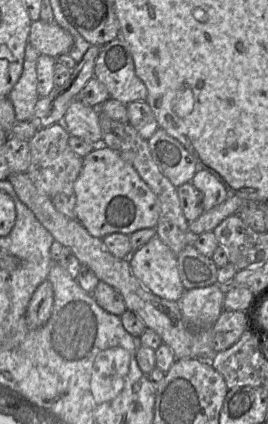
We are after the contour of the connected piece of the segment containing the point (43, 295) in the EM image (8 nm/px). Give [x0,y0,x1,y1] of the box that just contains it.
[24,279,53,332]

